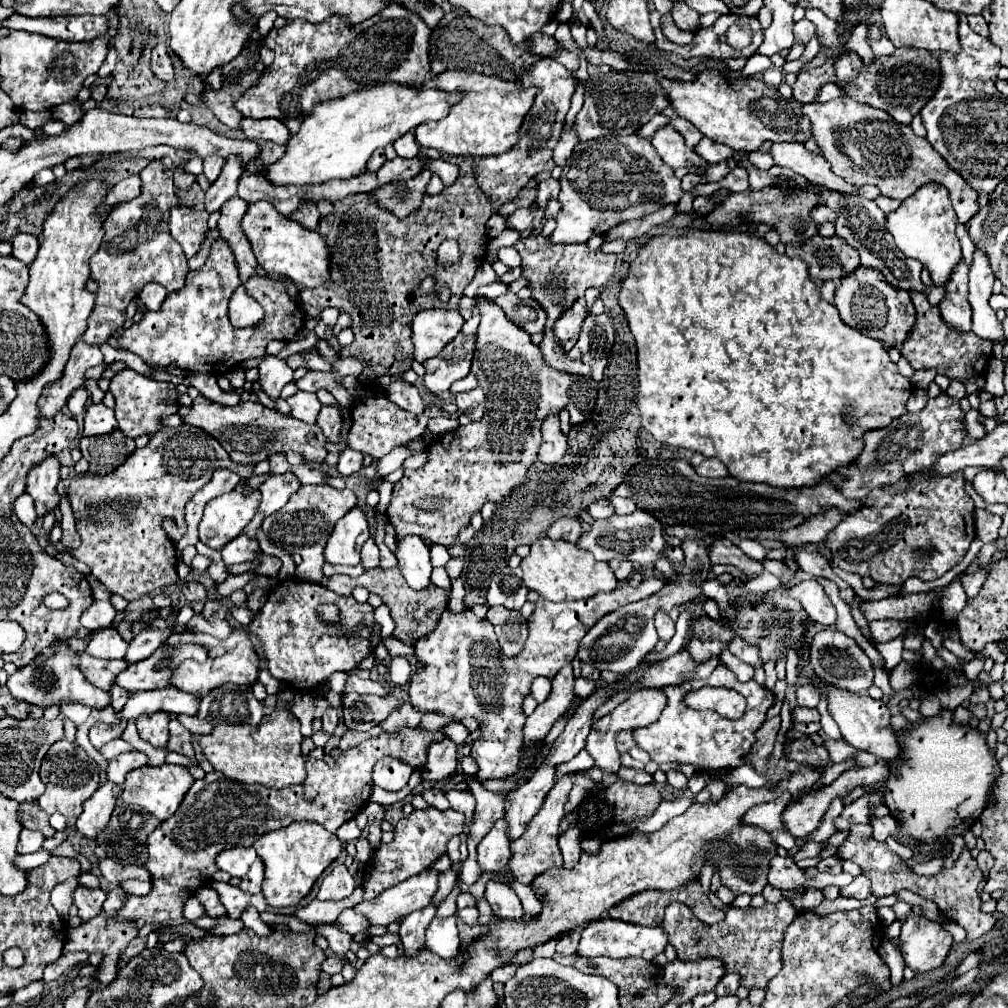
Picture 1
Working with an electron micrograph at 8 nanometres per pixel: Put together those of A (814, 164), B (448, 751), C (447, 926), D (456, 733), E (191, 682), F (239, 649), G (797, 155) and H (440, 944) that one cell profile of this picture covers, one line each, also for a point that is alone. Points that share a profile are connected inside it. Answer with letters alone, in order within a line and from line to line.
A G
B
C H
D
E F

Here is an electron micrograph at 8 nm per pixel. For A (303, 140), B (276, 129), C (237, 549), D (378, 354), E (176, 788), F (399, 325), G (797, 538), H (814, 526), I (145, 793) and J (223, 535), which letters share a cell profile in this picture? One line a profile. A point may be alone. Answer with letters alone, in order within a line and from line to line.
A
B
C
D F
E I
G H
J

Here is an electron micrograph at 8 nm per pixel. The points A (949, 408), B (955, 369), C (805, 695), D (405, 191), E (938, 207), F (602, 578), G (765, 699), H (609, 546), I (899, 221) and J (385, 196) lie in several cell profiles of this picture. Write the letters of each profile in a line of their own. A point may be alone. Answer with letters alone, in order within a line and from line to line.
A
B
C
D J
E I
F
G
H

